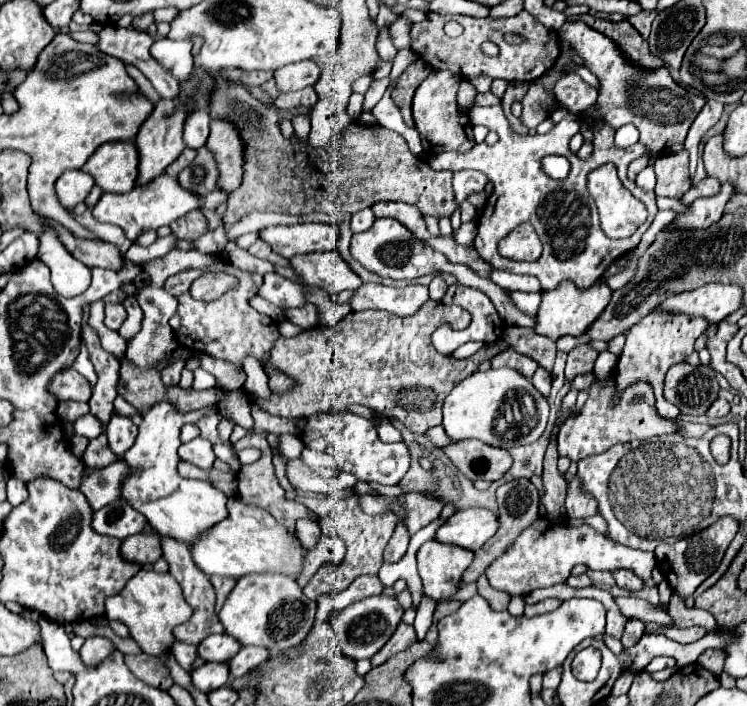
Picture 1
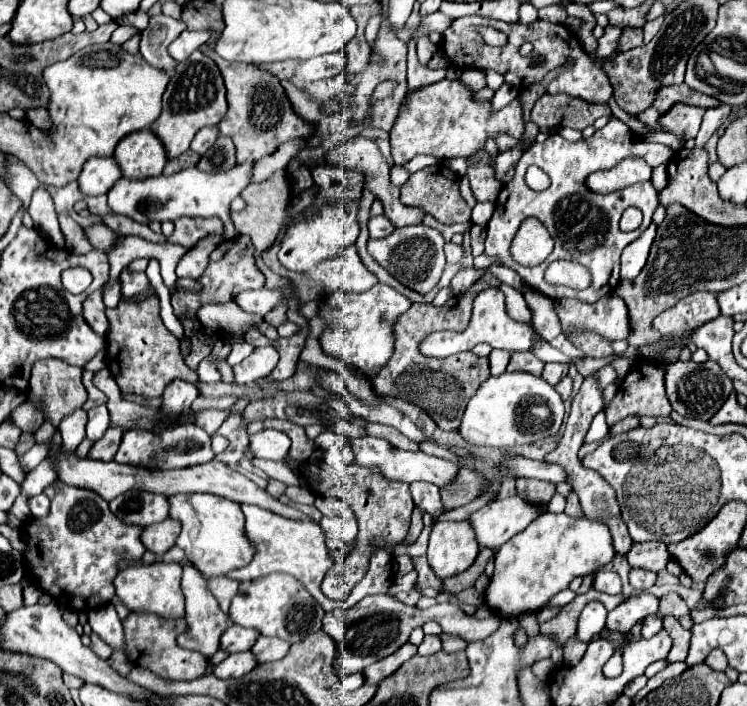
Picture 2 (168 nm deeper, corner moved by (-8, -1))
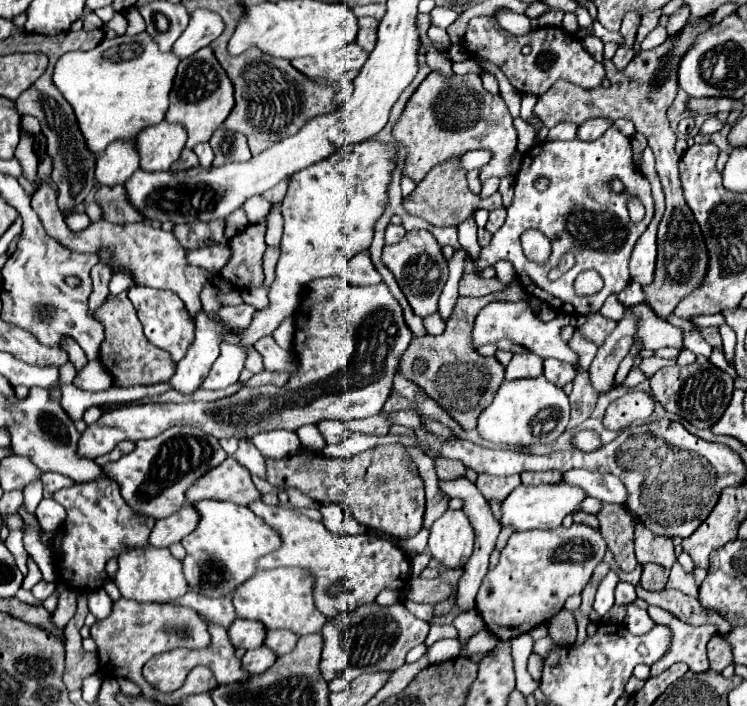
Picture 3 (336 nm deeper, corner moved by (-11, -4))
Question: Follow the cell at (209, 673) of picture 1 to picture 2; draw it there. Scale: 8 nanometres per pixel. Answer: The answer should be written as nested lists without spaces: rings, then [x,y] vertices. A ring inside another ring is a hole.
[[[251,651],[245,653],[237,653],[237,655],[229,655],[225,661],[221,661],[219,665],[215,665],[213,673],[221,679],[229,679],[229,677],[241,677],[249,671],[253,671],[257,667],[257,659]]]

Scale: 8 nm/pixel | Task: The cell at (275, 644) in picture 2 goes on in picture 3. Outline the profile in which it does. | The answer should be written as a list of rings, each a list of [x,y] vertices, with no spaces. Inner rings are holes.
[[[270,630],[264,646],[268,646],[276,656],[284,656],[294,650],[296,642],[298,642],[298,638],[290,630]]]

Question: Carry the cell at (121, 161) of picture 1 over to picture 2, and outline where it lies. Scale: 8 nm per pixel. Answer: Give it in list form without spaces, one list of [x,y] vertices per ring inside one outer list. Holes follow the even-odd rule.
[[[143,129],[137,133],[129,133],[119,141],[115,159],[123,171],[123,177],[147,179],[163,171],[167,163],[167,151],[161,139],[151,129]]]

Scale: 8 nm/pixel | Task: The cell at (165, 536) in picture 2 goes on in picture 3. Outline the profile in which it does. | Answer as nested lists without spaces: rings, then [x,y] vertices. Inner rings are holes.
[[[184,504],[180,512],[174,516],[168,516],[164,520],[158,520],[152,534],[150,534],[150,544],[156,548],[168,548],[170,544],[180,542],[184,536],[188,536],[198,524],[198,514],[192,506]]]

